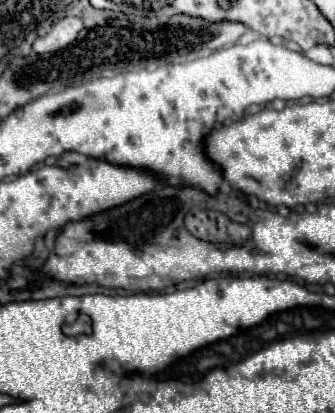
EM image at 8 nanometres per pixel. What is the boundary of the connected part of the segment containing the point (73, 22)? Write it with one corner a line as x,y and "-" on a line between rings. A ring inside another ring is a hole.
65,17
57,21
47,35
37,37
37,41
33,43
33,51
35,53
55,53
59,49
65,49
69,43
77,39
81,29
83,29
81,17

